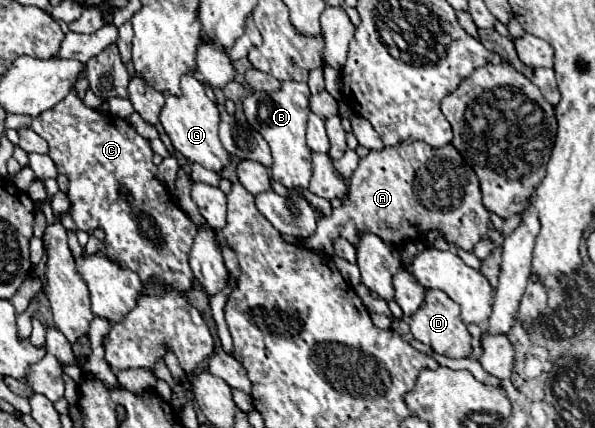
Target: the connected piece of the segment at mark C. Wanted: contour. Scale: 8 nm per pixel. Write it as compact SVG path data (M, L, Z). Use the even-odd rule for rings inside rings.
M75 90L69 92L69 96L65 96L59 104L33 118L31 128L47 140L49 158L55 162L59 174L65 174L69 178L71 186L67 194L71 198L71 218L75 220L77 228L85 232L103 228L107 258L121 268L137 272L147 294L161 294L161 288L153 284L155 278L167 290L177 290L181 296L185 296L195 282L195 276L189 268L189 252L197 234L197 224L191 222L185 210L175 202L173 194L159 182L157 166L151 160L149 142L141 138L125 120L109 116L107 122L103 114L87 108L75 94Z

